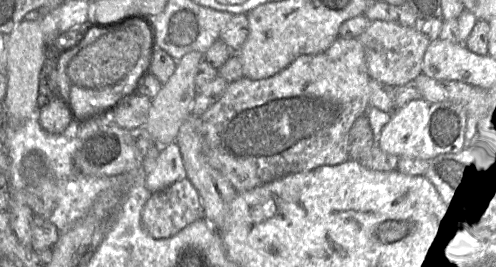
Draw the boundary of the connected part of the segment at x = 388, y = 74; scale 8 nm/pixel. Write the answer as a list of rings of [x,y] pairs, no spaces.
[[[371,21],[357,39],[365,49],[367,70],[372,79],[398,87],[413,83],[422,73],[423,58],[430,40],[415,27],[405,27],[399,22]]]

